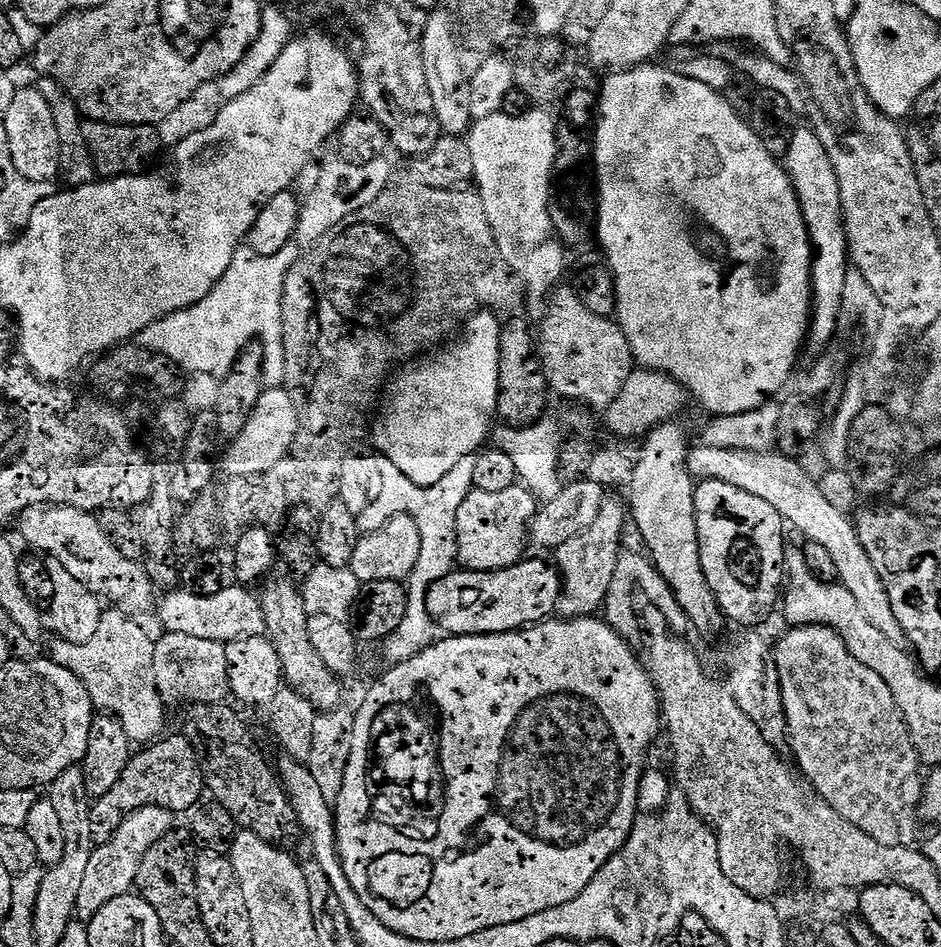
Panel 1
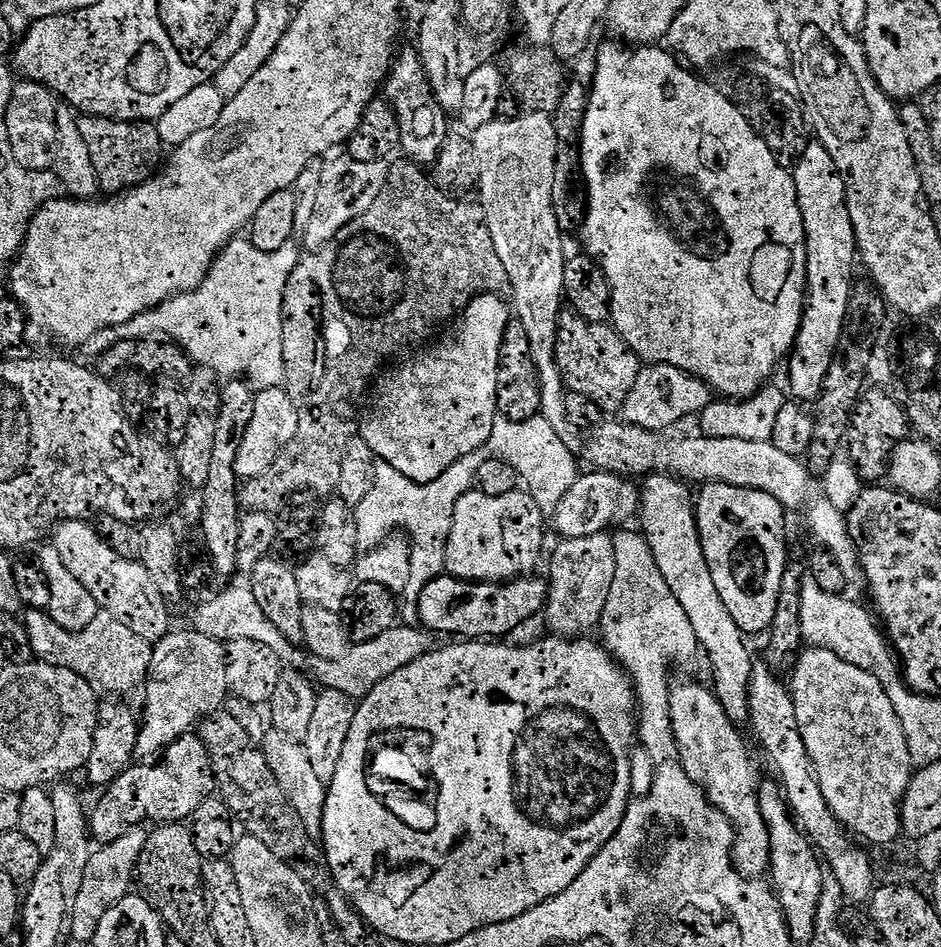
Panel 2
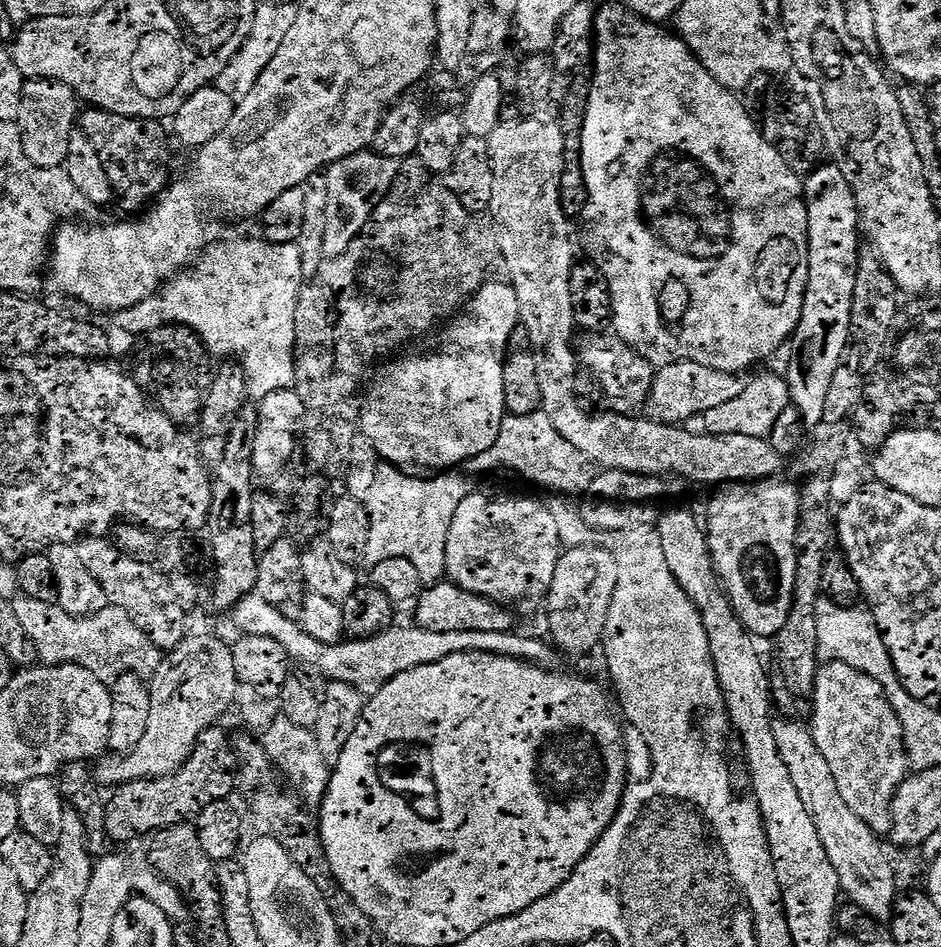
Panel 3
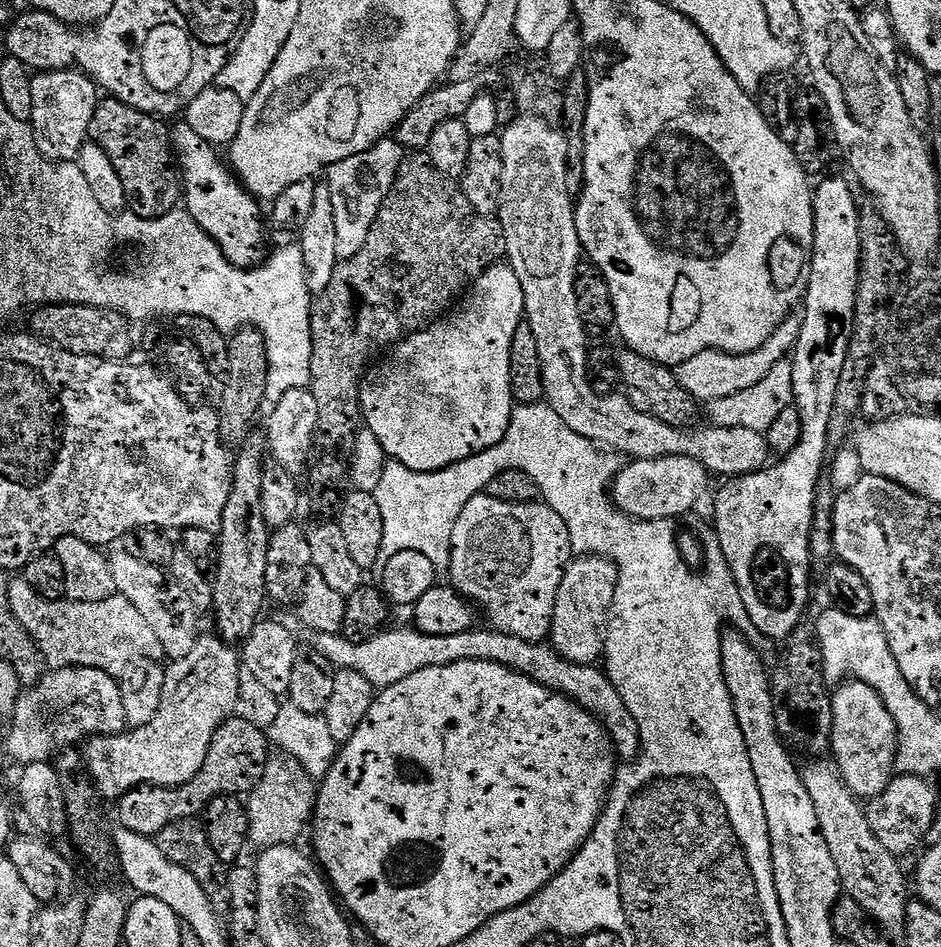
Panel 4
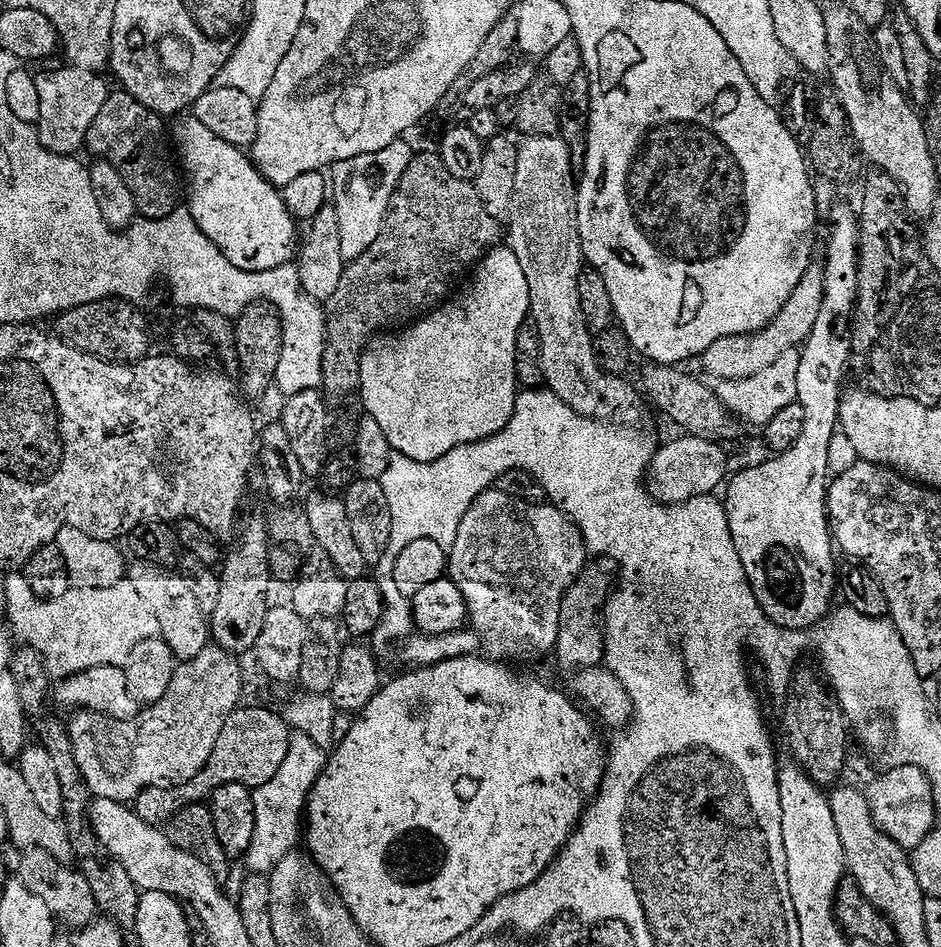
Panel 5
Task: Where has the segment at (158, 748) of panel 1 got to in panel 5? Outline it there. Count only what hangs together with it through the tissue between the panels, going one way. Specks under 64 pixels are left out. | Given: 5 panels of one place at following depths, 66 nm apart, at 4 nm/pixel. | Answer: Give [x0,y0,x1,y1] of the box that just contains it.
[134,706,290,826]

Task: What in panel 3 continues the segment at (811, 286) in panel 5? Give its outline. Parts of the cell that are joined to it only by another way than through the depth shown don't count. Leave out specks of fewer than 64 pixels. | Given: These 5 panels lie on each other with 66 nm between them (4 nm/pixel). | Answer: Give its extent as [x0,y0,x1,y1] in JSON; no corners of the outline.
[646,360,746,425]

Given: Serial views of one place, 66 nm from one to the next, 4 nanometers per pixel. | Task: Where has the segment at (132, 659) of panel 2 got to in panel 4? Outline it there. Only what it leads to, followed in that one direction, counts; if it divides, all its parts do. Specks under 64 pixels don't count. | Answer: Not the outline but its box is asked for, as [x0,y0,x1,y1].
[8,578,142,673]

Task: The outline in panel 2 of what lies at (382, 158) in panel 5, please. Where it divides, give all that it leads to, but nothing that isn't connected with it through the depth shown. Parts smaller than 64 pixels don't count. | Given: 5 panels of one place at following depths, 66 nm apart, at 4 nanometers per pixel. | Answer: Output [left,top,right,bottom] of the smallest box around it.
[304,156,391,251]

